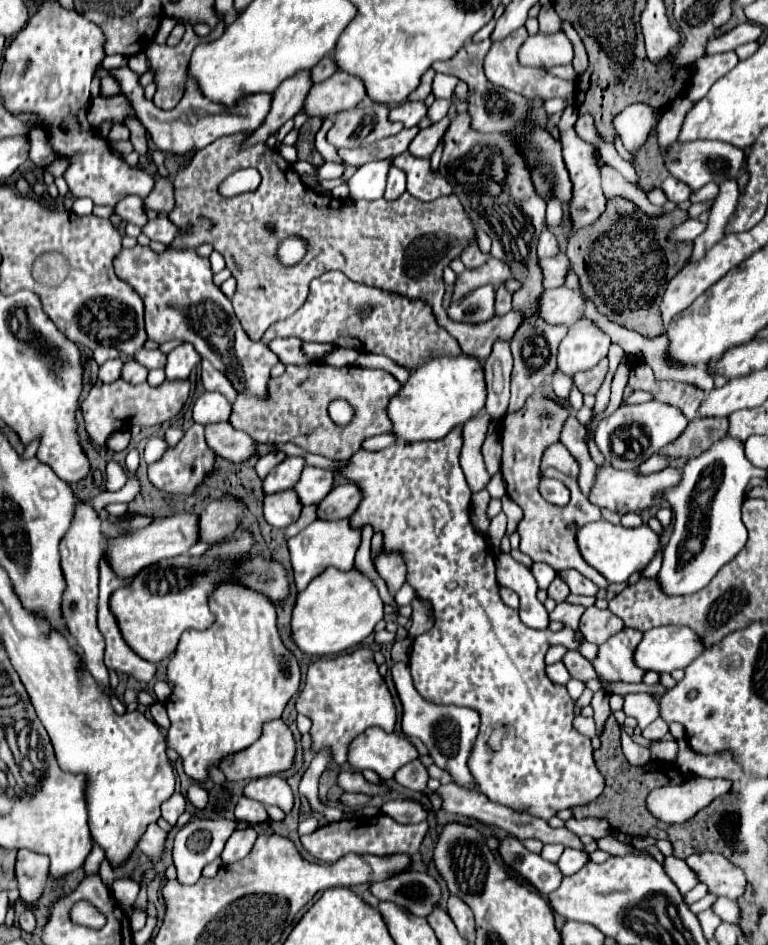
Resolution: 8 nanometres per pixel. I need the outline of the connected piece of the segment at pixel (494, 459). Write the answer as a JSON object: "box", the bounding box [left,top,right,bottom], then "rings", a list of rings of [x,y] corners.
{"box":[483,434,501,476],"rings":[[[495,434],[487,436],[485,438],[485,444],[483,444],[483,458],[485,458],[485,464],[487,464],[487,472],[493,476],[499,472],[499,464],[501,464],[501,446],[499,446],[499,440]]]}

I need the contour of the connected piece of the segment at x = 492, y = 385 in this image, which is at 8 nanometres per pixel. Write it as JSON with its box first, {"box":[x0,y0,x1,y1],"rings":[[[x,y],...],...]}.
{"box":[483,340,513,420],"rings":[[[497,340],[483,368],[485,368],[485,380],[487,380],[485,410],[493,420],[499,420],[509,406],[509,376],[513,368],[509,342]]]}

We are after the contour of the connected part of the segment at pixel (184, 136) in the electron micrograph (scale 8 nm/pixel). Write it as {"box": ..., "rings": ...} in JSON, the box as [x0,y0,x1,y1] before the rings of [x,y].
{"box":[111,66,271,156],"rings":[[[127,66],[119,68],[119,70],[111,70],[111,76],[117,78],[121,82],[121,90],[125,92],[125,96],[131,100],[137,118],[141,120],[141,124],[145,126],[145,130],[151,134],[151,140],[155,142],[155,146],[161,152],[167,152],[171,156],[189,156],[195,150],[205,148],[209,142],[223,138],[225,134],[239,134],[239,132],[251,132],[259,127],[263,122],[263,118],[269,112],[271,106],[271,94],[255,94],[251,98],[243,98],[237,106],[233,108],[225,108],[225,106],[217,106],[213,102],[209,102],[207,98],[201,96],[201,92],[197,90],[197,84],[191,82],[189,90],[185,92],[185,96],[181,98],[181,102],[167,112],[161,112],[153,102],[145,100],[143,96],[143,88],[139,86],[139,76],[129,70]]]}

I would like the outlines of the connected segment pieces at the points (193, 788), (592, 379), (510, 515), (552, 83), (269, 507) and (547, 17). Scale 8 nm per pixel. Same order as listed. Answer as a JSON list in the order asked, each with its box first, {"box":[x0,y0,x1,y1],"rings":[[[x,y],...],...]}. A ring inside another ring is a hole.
[{"box":[186,782,208,809],"rings":[[[194,782],[188,789],[186,797],[197,809],[203,809],[208,803],[208,794],[197,782]]]},{"box":[573,357,608,395],"rings":[[[605,357],[593,370],[587,370],[587,372],[577,372],[575,376],[573,376],[573,380],[575,380],[575,384],[577,384],[577,388],[583,392],[583,395],[596,395],[597,390],[600,389],[602,383],[604,382],[604,377],[607,374],[608,370],[608,359]],[[599,365],[600,365],[600,373],[599,373]],[[599,374],[601,377],[599,378]]]},{"box":[501,496,523,536],"rings":[[[503,496],[501,502],[503,502],[503,512],[507,514],[507,532],[505,532],[505,536],[511,536],[517,530],[517,524],[519,524],[523,512],[509,496]]]},{"box":[485,26,575,100],"rings":[[[521,26],[517,32],[509,34],[509,38],[501,40],[501,42],[495,42],[489,50],[489,54],[485,56],[485,74],[487,78],[495,84],[495,86],[503,86],[503,88],[509,88],[509,90],[515,90],[519,94],[523,94],[525,98],[533,100],[533,98],[541,98],[541,100],[547,100],[547,98],[563,98],[563,100],[571,100],[573,94],[575,94],[575,84],[571,80],[561,80],[545,70],[535,70],[535,68],[523,68],[519,62],[517,62],[517,50],[521,48],[521,44],[527,40],[527,28]]]},{"box":[263,490,301,530],"rings":[[[293,490],[275,492],[275,494],[263,498],[265,522],[277,530],[295,522],[299,518],[299,512],[301,512],[301,504]]]},{"box":[539,4,559,32],"rings":[[[547,4],[547,6],[541,6],[541,10],[539,10],[539,30],[543,30],[543,32],[557,32],[559,30],[559,16],[557,16],[557,12],[555,12],[555,8],[553,8],[553,4]]]}]

